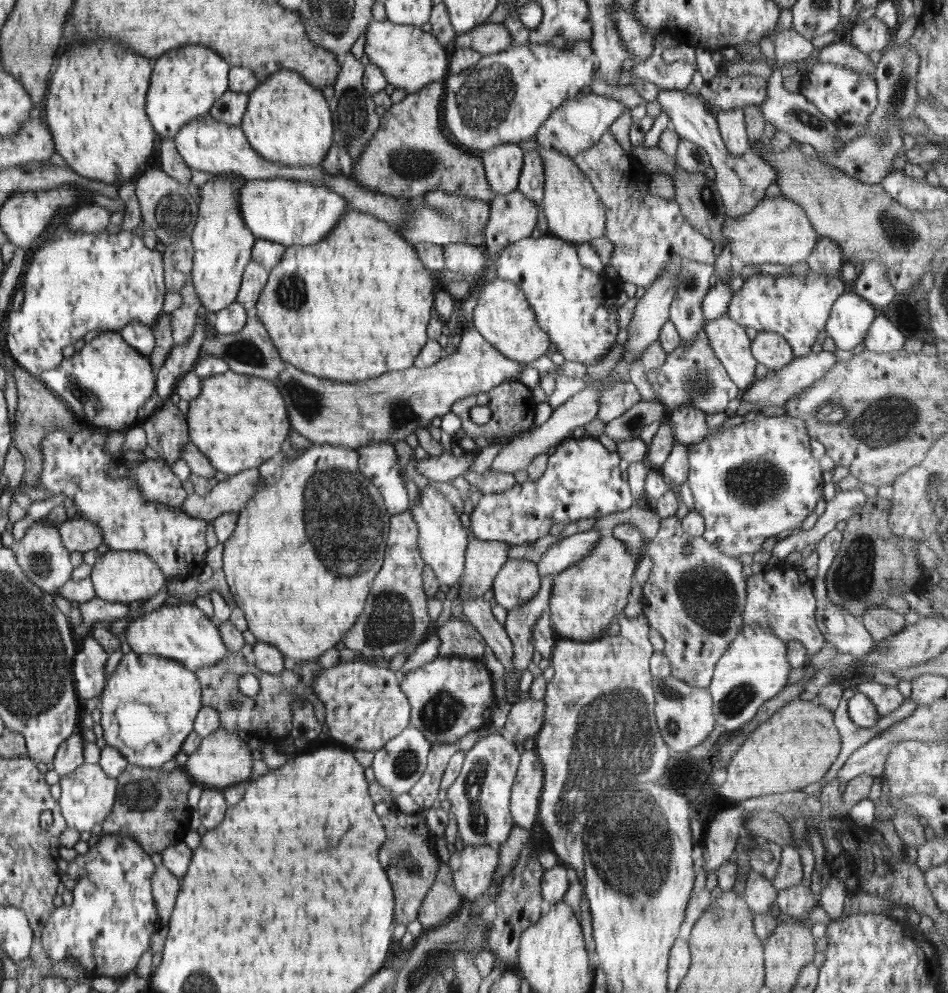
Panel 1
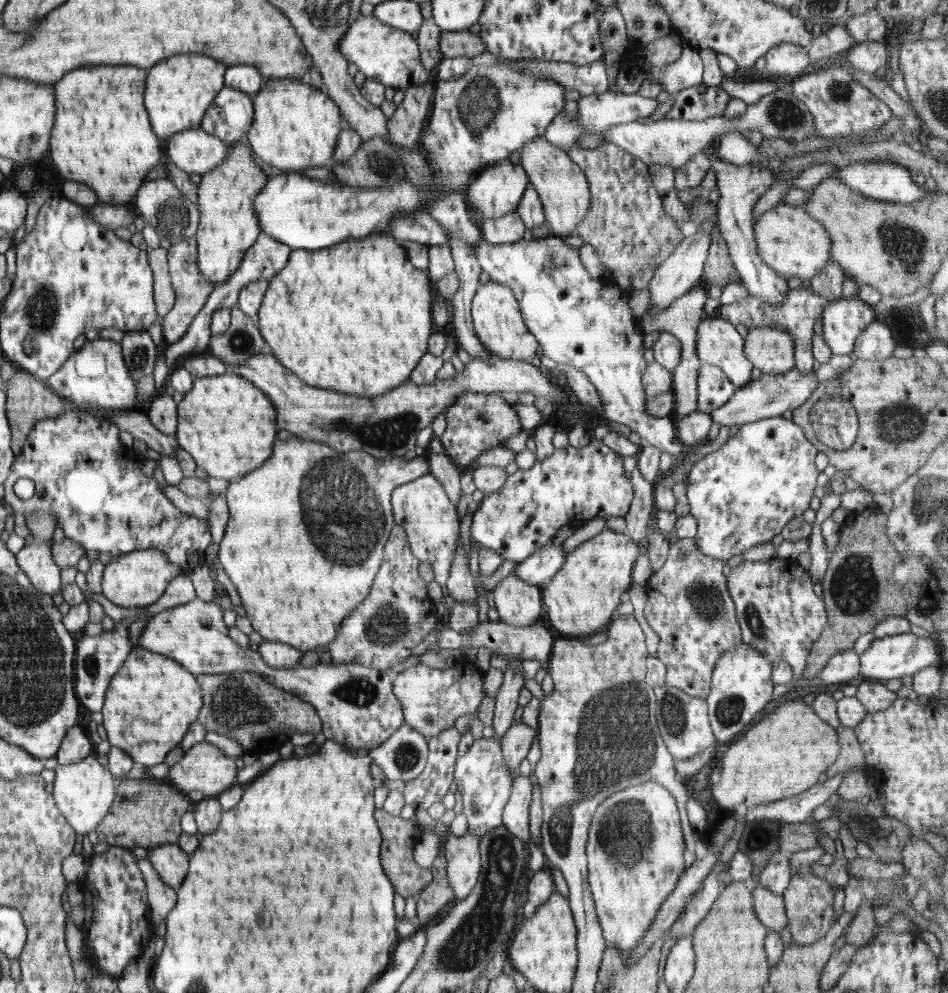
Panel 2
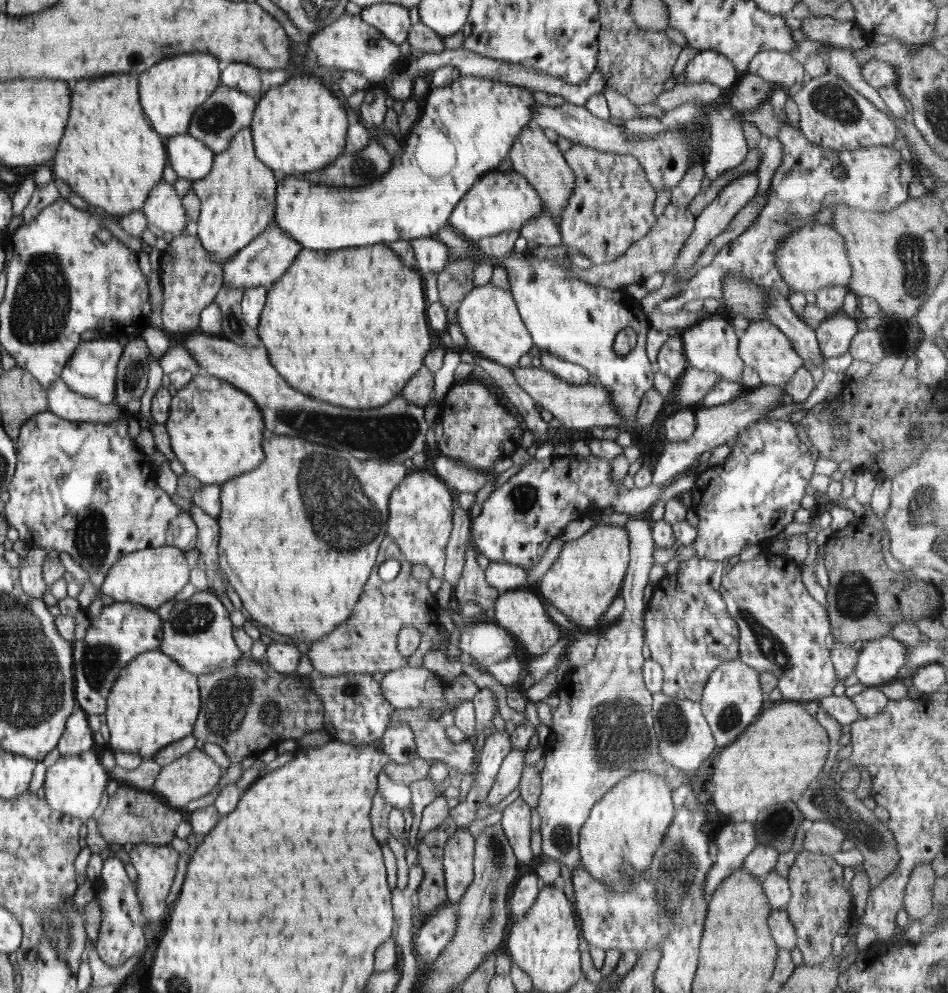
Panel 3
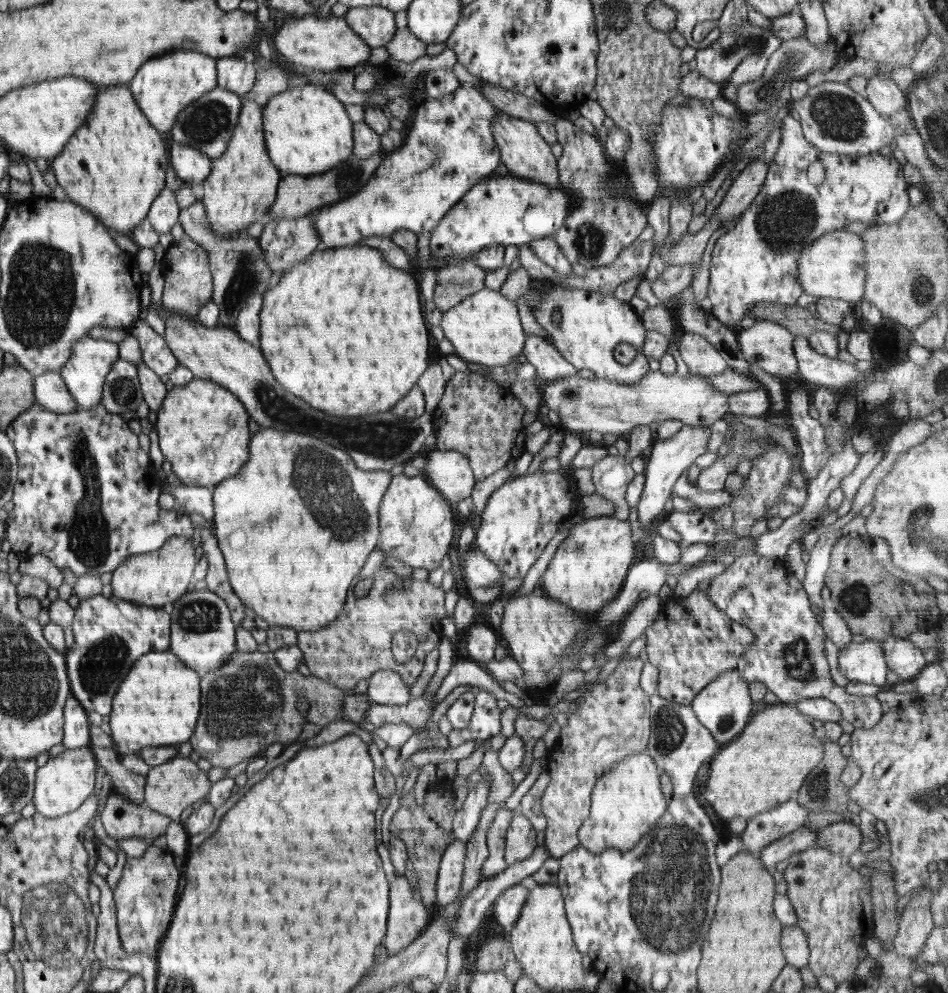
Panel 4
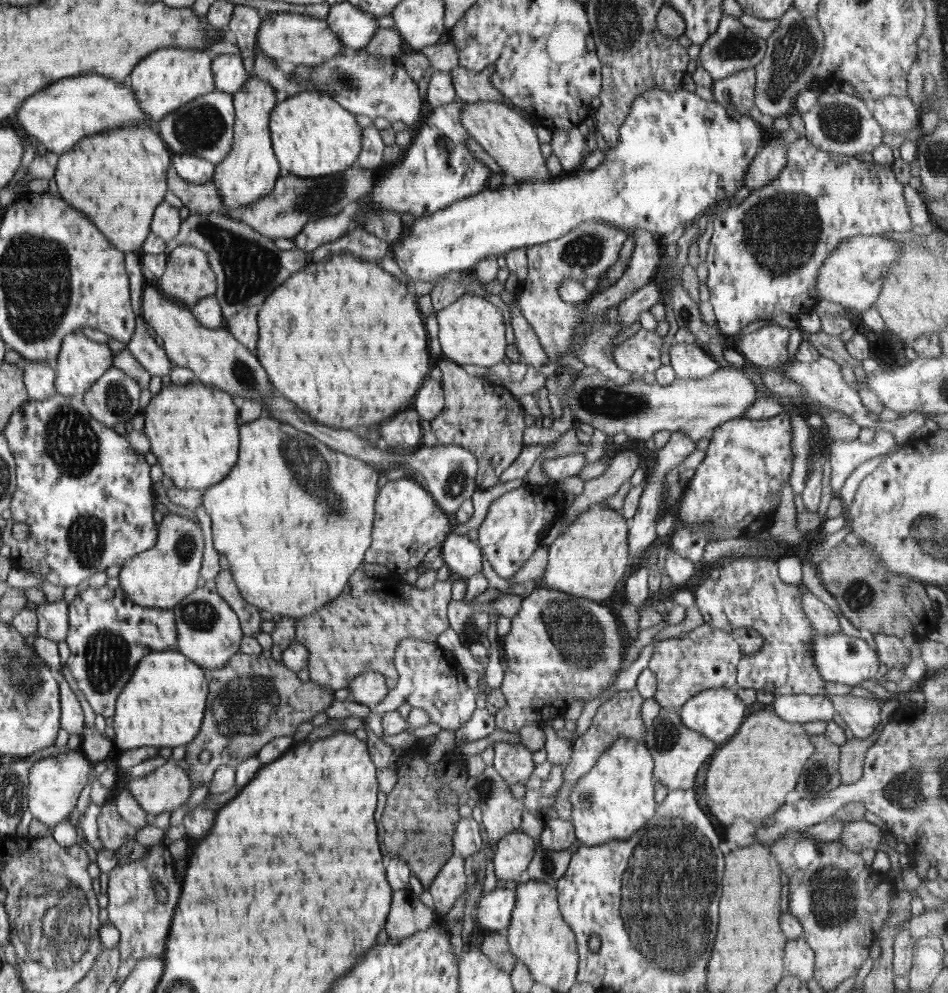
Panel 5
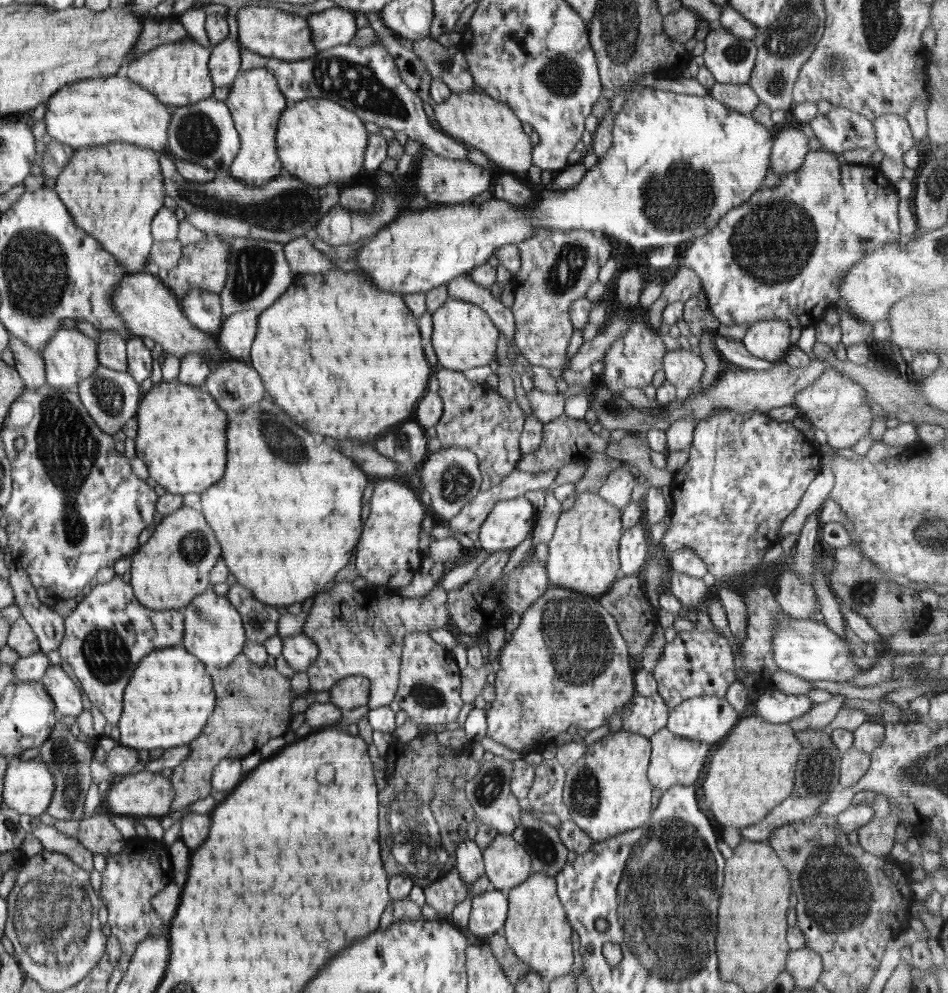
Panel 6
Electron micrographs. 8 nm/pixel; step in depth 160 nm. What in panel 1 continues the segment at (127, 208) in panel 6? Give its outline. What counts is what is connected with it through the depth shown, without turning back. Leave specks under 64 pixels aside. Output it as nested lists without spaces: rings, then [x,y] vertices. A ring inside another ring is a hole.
[[[113,38],[97,40],[100,42],[64,49],[59,55],[44,109],[64,166],[79,176],[118,187],[152,166],[156,152],[156,132],[145,111],[154,60],[134,56]]]

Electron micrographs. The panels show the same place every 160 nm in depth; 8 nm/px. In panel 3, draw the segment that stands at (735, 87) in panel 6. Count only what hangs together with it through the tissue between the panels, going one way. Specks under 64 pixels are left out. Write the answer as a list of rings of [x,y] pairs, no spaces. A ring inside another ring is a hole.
[[[766,50],[756,54],[749,62],[745,73],[755,72],[766,82],[773,83],[785,90],[795,82],[804,83],[807,79],[802,63],[792,59],[789,52]]]

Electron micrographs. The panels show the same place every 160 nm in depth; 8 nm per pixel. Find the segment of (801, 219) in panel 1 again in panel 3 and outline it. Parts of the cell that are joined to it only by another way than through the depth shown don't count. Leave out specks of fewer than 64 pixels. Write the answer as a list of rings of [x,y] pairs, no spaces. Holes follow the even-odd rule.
[[[809,222],[793,230],[777,247],[774,262],[782,280],[786,281],[794,291],[814,292],[827,286],[844,286],[848,288],[852,268],[846,256],[844,237],[830,225]]]

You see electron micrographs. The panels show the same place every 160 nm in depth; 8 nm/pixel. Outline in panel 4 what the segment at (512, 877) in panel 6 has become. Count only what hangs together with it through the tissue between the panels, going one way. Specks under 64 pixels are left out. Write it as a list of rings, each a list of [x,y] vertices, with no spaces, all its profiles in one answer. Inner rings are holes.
[[[517,810],[505,836],[505,861],[508,865],[516,864],[527,859],[536,847],[536,831],[530,820]]]

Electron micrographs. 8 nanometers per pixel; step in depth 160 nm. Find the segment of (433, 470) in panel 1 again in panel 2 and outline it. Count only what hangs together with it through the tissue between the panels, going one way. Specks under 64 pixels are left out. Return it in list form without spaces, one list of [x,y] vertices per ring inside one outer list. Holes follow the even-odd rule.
[[[297,437],[276,442],[273,455],[262,467],[258,467],[252,473],[247,473],[238,482],[230,483],[224,494],[229,508],[229,519],[223,537],[219,542],[218,560],[222,563],[222,568],[236,587],[238,594],[240,594],[242,600],[241,612],[249,618],[253,630],[265,641],[284,643],[297,648],[300,652],[314,650],[316,646],[332,643],[345,618],[354,612],[368,597],[373,580],[382,564],[383,548],[390,536],[392,527],[395,525],[393,510],[391,509],[392,491],[397,486],[416,480],[430,472],[431,468],[426,454],[411,460],[406,460],[403,457],[392,457],[379,461],[378,458],[374,458],[366,452],[340,452],[329,445]],[[314,530],[320,532],[320,546],[314,542]]]

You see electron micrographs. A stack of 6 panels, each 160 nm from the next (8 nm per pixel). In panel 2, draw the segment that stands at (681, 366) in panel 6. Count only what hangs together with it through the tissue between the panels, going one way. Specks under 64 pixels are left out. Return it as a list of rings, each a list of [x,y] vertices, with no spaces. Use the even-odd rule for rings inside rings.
[[[720,316],[702,319],[697,328],[696,354],[701,362],[720,367],[737,387],[747,385],[753,364],[744,356],[745,339],[734,324]]]

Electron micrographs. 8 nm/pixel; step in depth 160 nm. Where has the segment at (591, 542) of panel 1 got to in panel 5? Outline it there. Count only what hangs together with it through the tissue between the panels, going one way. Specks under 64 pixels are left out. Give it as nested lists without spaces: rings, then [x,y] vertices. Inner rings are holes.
[[[448,533],[440,549],[445,565],[452,573],[457,572],[469,579],[482,571],[483,552],[467,535]]]

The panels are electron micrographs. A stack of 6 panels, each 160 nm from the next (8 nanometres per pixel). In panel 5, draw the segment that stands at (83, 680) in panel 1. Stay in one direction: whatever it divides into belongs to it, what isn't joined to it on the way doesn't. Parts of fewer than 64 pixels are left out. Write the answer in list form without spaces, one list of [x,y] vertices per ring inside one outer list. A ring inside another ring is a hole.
[[[104,585],[98,588],[89,586],[78,594],[69,604],[68,621],[65,641],[70,649],[70,658],[65,665],[95,714],[106,718],[106,738],[112,742],[114,704],[120,690],[130,680],[144,656],[176,648],[176,617],[170,609],[138,606],[128,599],[124,589]]]

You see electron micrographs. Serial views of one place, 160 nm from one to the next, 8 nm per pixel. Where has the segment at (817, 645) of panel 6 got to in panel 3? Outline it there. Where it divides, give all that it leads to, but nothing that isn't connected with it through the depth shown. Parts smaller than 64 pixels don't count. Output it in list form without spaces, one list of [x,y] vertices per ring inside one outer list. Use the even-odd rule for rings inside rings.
[[[890,636],[866,642],[857,656],[854,670],[860,684],[875,687],[897,681],[897,674],[906,665],[908,647]]]

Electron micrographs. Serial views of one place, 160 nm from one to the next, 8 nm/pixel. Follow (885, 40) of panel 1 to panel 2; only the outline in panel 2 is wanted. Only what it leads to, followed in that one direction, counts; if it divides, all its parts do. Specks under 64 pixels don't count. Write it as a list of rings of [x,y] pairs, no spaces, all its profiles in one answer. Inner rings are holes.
[[[884,40],[856,43],[848,52],[848,60],[849,63],[853,64],[853,68],[863,70],[866,74],[875,74],[878,68],[887,66],[889,60]]]

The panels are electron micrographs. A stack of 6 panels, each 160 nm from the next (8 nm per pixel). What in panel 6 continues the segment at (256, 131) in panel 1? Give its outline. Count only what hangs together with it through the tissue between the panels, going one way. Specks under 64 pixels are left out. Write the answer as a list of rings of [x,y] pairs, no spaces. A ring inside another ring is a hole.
[[[324,98],[291,102],[280,115],[276,130],[278,158],[289,174],[307,185],[348,183],[363,171],[369,133],[351,110]]]

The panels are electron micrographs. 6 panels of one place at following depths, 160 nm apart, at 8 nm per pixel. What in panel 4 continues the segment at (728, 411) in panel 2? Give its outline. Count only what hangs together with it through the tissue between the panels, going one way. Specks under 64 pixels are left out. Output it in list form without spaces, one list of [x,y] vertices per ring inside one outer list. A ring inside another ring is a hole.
[[[684,425],[672,438],[666,440],[654,440],[651,445],[648,463],[645,463],[645,483],[642,496],[640,496],[637,510],[638,522],[642,528],[647,528],[654,518],[664,512],[664,504],[671,496],[672,487],[682,472],[695,463],[696,458],[706,451],[708,439],[710,438],[710,426],[686,426]]]

